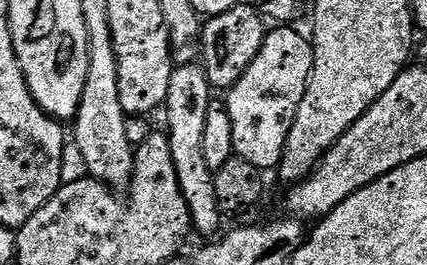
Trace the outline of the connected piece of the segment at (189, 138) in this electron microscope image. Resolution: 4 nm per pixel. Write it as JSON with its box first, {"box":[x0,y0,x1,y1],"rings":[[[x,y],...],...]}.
{"box":[164,62,222,237],"rings":[[[179,62],[170,78],[168,97],[164,104],[168,145],[172,149],[172,165],[176,165],[176,177],[180,193],[190,210],[190,221],[195,232],[212,237],[220,227],[222,212],[216,201],[216,189],[213,171],[204,161],[204,124],[212,102],[212,88],[201,62]]]}

